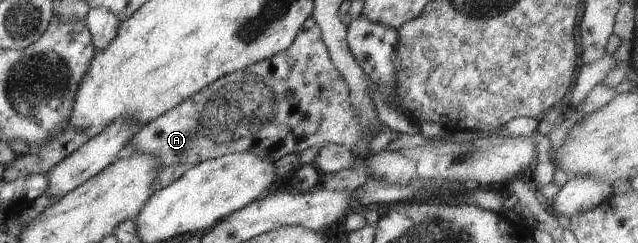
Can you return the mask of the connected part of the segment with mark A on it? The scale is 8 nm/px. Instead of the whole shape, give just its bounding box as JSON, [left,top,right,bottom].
[127,17,363,169]

